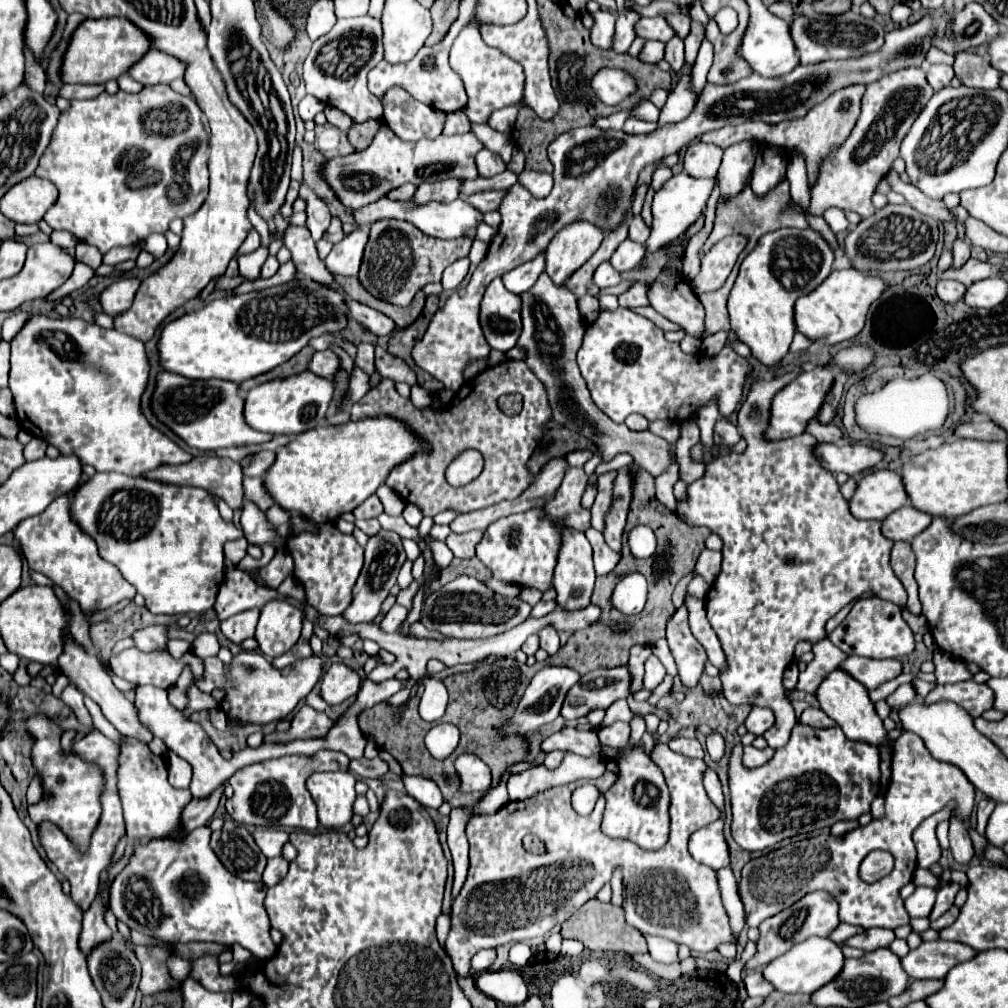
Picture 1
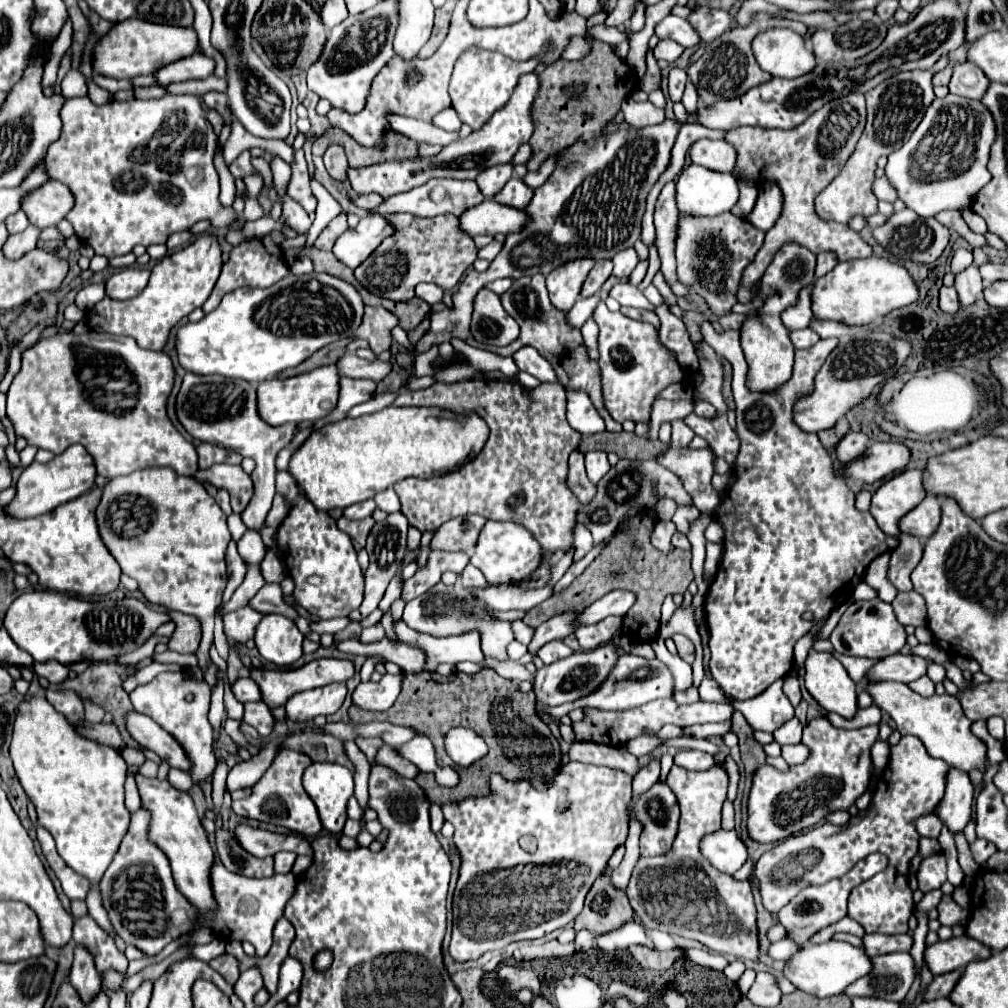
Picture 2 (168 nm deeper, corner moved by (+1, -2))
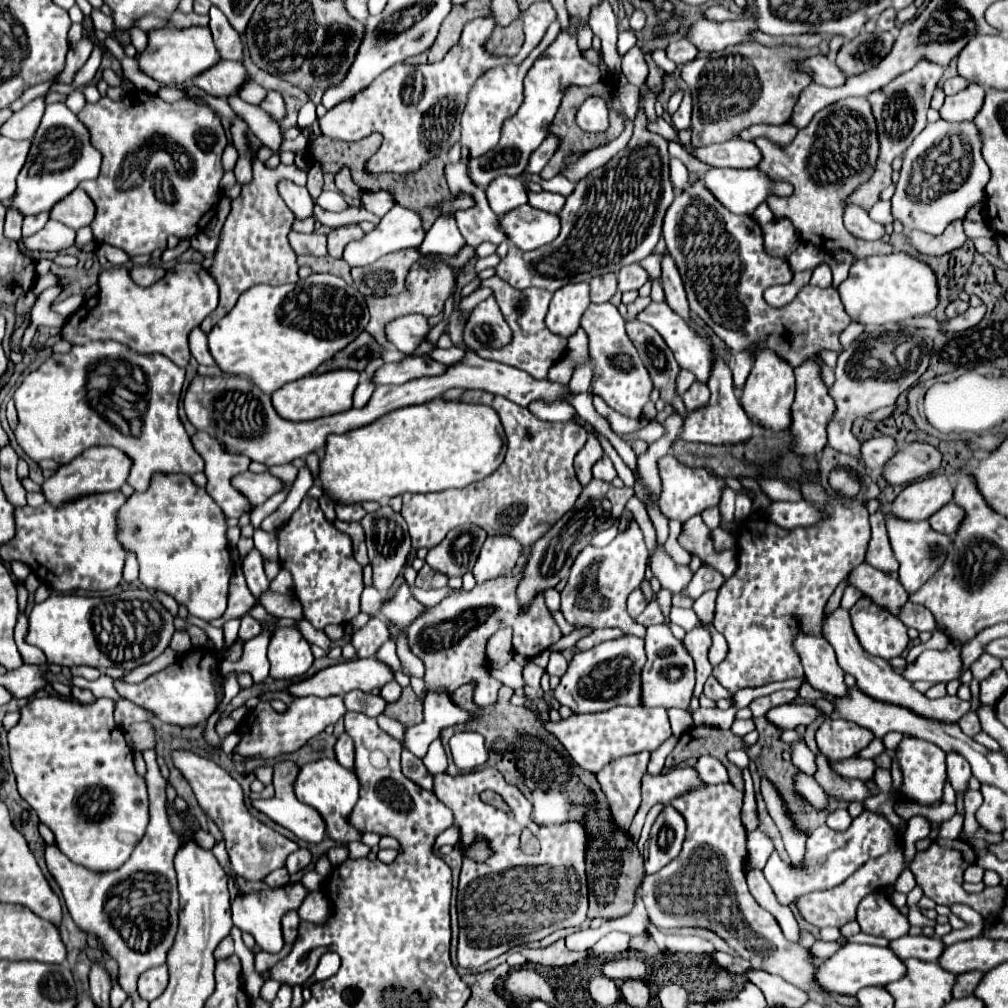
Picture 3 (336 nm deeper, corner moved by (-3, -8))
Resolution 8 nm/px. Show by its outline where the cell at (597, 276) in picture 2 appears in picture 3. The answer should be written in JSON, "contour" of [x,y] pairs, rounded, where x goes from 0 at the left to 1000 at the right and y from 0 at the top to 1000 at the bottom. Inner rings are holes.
{"contour":[[[598,272],[592,274],[590,278],[584,280],[586,284],[586,300],[596,302],[596,300],[604,300],[606,294],[612,290],[612,272]]]}

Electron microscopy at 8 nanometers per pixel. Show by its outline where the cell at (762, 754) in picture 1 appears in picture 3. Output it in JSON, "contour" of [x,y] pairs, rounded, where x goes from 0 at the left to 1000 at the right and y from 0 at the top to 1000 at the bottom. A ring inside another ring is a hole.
{"contour":[[[796,765],[789,771],[789,782],[812,804],[818,804],[821,798],[821,789],[813,780],[811,775]]]}

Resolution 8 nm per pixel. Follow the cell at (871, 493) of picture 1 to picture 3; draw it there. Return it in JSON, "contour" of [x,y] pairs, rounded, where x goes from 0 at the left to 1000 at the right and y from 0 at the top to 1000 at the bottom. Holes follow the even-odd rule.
{"contour":[[[930,470],[902,480],[884,500],[884,508],[894,516],[920,516],[943,496],[943,476],[938,470]]]}

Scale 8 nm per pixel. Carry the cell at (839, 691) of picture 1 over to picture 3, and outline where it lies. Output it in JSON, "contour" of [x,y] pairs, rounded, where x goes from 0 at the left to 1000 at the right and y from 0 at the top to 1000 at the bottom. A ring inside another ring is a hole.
{"contour":[[[785,611],[783,619],[787,625],[787,643],[795,653],[801,677],[816,688],[838,690],[840,688],[840,679],[836,677],[838,667],[830,659],[824,639],[816,631],[797,627],[791,611]]]}

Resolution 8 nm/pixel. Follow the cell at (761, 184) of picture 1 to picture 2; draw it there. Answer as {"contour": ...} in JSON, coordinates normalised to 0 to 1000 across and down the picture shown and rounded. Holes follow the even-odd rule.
{"contour":[[[757,181],[753,185],[753,194],[751,194],[749,206],[741,214],[741,218],[749,226],[759,230],[771,220],[771,216],[775,212],[775,202],[777,202],[777,196],[775,196],[773,185],[769,185],[769,181]]]}

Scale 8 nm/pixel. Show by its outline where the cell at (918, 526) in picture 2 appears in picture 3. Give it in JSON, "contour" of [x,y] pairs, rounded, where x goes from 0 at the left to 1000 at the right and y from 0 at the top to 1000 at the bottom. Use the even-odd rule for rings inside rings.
{"contour":[[[941,498],[932,508],[928,508],[922,518],[930,528],[945,532],[951,526],[951,520],[955,518],[955,504],[951,504],[947,498]]]}

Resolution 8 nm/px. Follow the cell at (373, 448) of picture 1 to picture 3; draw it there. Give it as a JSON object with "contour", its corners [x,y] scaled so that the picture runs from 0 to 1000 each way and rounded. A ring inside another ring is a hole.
{"contour":[[[430,395],[420,401],[396,405],[378,413],[370,421],[352,425],[344,431],[324,435],[322,452],[318,456],[318,482],[332,498],[350,500],[362,496],[386,496],[402,488],[438,488],[443,484],[461,484],[471,476],[487,472],[497,460],[493,454],[499,444],[499,423],[493,409],[479,401],[461,401],[441,395]]]}

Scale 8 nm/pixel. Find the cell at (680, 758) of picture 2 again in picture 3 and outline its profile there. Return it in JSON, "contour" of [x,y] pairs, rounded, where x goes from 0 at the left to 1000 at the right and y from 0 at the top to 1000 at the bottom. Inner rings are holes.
{"contour":[[[695,750],[689,762],[691,762],[695,774],[699,774],[701,778],[721,778],[723,776],[719,760],[713,754],[709,754],[707,750]]]}

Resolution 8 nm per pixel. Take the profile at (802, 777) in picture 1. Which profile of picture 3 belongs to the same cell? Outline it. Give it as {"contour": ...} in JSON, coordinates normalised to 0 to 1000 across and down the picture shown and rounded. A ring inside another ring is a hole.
{"contour":[[[818,712],[818,716],[811,724],[811,740],[824,756],[848,750],[866,732],[868,730],[864,724],[840,714]]]}

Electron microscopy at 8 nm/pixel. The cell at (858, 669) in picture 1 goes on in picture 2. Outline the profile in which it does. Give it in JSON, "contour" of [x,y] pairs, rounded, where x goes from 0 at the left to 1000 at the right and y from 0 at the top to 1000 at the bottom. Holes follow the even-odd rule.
{"contour":[[[886,649],[876,655],[872,655],[868,661],[862,663],[858,669],[858,677],[904,677],[908,673],[914,673],[922,661],[922,655],[914,651],[900,651],[900,649]]]}

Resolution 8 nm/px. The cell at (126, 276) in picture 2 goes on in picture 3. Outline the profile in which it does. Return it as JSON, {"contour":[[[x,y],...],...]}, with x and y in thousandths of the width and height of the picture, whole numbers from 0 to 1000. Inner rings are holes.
{"contour":[[[132,264],[132,266],[130,266],[130,276],[132,276],[138,284],[150,284],[150,282],[156,280],[162,272],[164,272],[164,268],[162,268],[160,264]]]}

